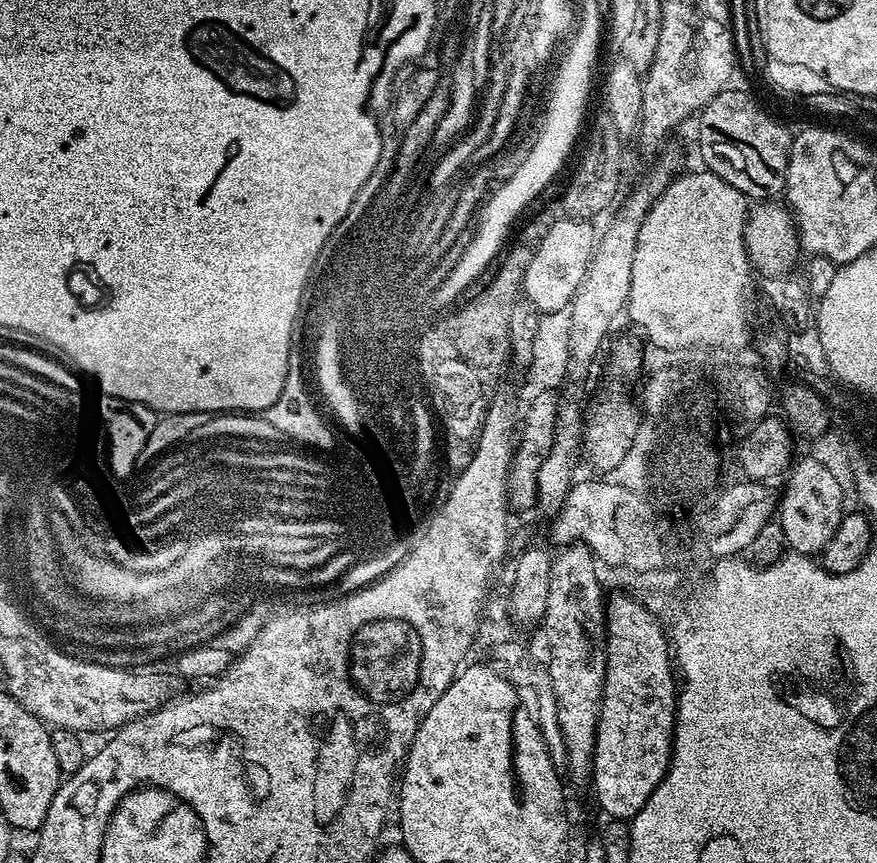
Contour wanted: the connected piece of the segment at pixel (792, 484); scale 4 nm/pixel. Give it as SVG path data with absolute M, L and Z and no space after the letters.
M805 455L805 460L800 460L788 472L788 481L782 485L782 491L779 493L778 521L780 520L780 532L784 535L784 540L788 543L787 547L793 552L803 556L815 557L823 553L826 542L834 538L834 530L842 522L846 514L844 508L844 488L841 477L835 476L821 462L815 460L811 455Z

